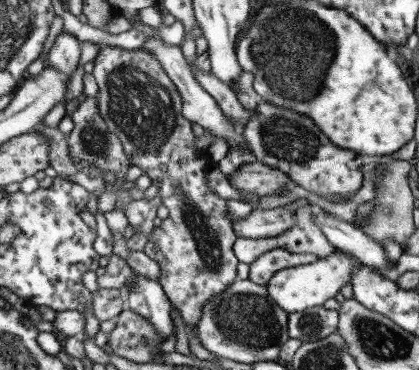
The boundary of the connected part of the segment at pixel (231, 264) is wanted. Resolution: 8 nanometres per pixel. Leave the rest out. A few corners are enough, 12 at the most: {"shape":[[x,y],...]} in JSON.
{"shape":[[102,46],[97,112],[168,216],[141,251],[197,337],[234,281],[227,201],[208,188],[156,58]]}

